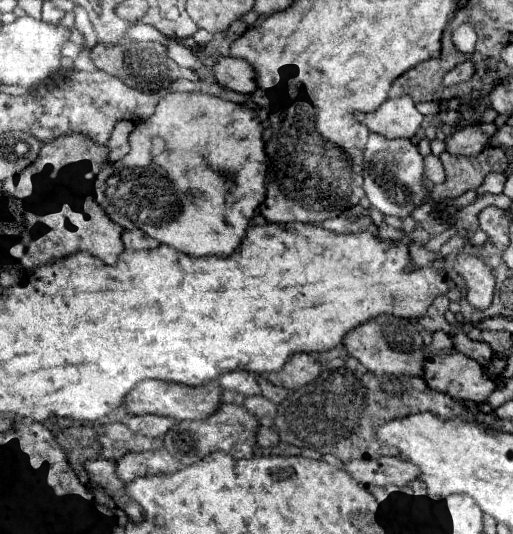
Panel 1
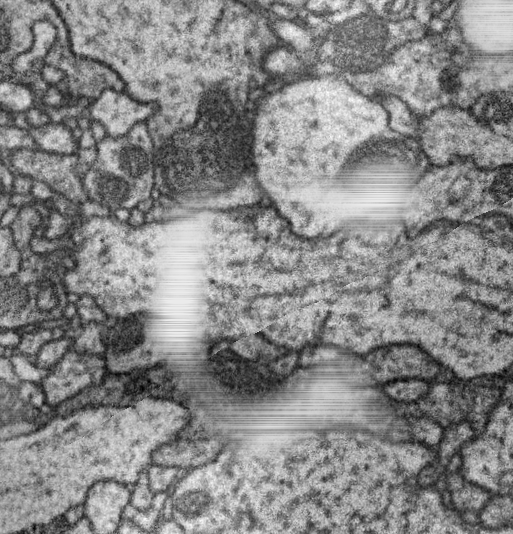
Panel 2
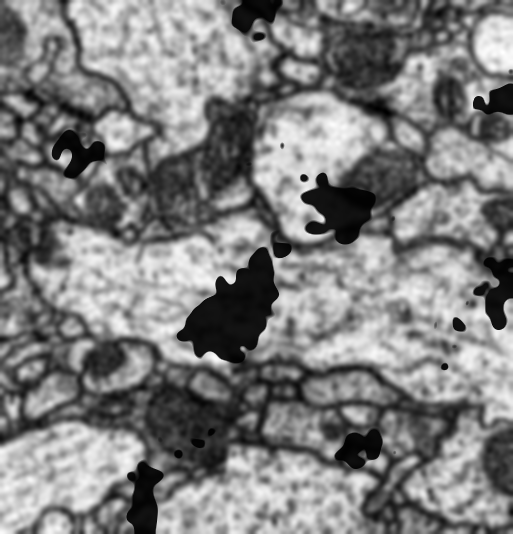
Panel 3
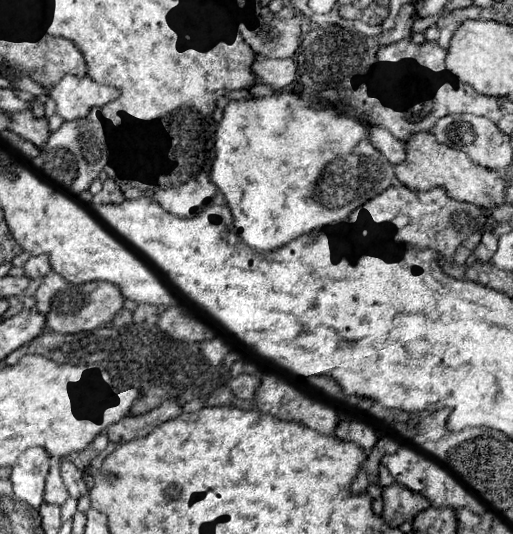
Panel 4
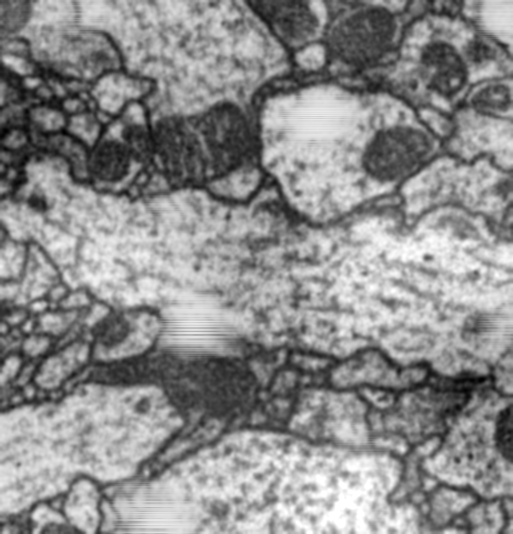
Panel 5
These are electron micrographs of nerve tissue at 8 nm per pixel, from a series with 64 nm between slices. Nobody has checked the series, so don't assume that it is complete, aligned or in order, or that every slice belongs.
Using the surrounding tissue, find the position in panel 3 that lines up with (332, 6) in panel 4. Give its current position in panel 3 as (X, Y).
(359, 7)

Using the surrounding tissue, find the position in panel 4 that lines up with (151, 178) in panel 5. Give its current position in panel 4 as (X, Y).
(102, 183)

